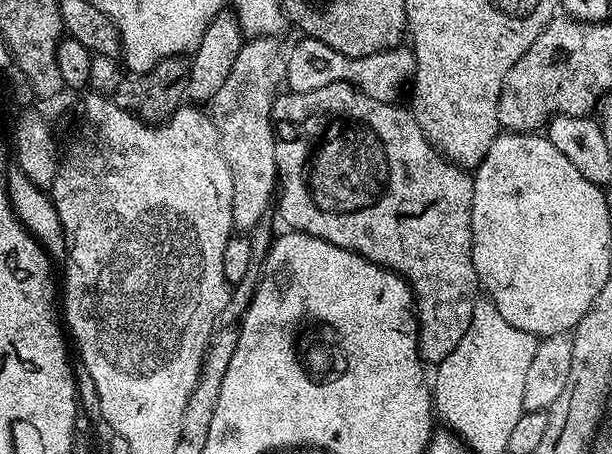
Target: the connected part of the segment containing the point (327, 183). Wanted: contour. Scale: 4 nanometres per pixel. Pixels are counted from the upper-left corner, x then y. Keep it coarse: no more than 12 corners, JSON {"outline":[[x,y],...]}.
{"outline":[[351,83],[272,106],[284,227],[395,271],[439,365],[472,175]]}

